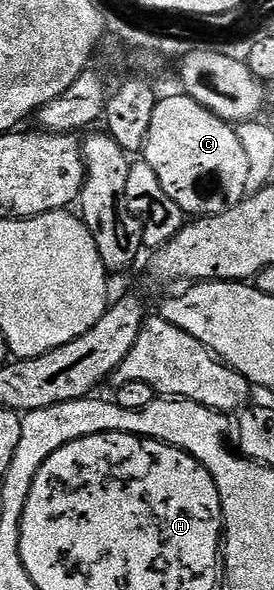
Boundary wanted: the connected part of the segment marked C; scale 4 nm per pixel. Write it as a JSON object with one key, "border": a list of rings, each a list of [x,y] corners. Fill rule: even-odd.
{"border":[[[184,93],[159,98],[156,109],[152,113],[152,125],[148,129],[144,162],[152,165],[156,177],[160,177],[160,185],[164,185],[164,193],[180,205],[183,213],[190,217],[219,215],[228,208],[240,205],[248,192],[248,157],[240,146],[237,130],[225,119],[212,114],[204,105],[195,99],[189,99]]]}

